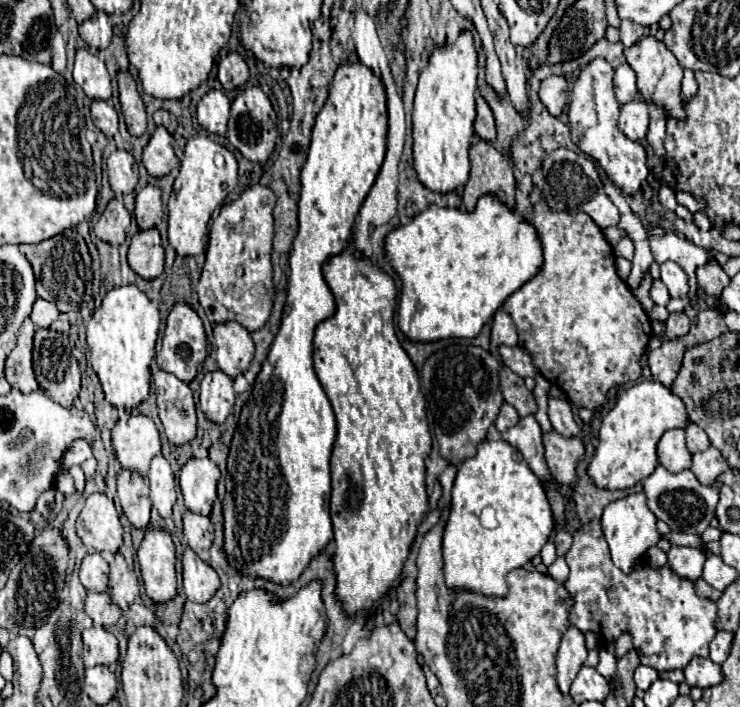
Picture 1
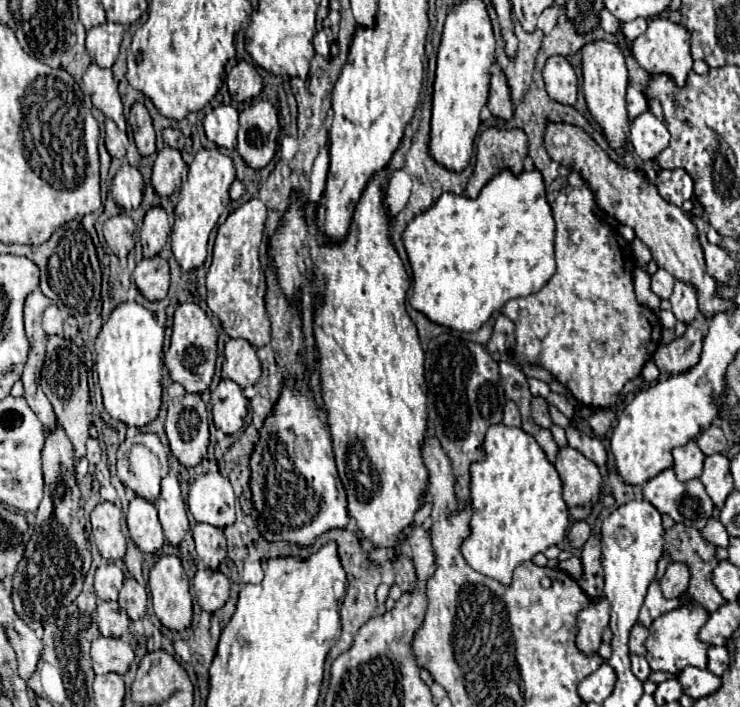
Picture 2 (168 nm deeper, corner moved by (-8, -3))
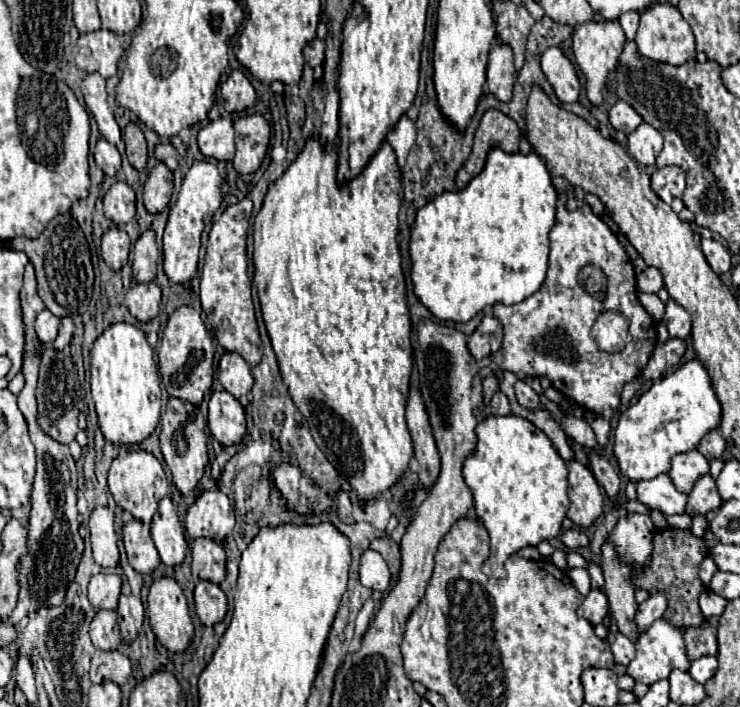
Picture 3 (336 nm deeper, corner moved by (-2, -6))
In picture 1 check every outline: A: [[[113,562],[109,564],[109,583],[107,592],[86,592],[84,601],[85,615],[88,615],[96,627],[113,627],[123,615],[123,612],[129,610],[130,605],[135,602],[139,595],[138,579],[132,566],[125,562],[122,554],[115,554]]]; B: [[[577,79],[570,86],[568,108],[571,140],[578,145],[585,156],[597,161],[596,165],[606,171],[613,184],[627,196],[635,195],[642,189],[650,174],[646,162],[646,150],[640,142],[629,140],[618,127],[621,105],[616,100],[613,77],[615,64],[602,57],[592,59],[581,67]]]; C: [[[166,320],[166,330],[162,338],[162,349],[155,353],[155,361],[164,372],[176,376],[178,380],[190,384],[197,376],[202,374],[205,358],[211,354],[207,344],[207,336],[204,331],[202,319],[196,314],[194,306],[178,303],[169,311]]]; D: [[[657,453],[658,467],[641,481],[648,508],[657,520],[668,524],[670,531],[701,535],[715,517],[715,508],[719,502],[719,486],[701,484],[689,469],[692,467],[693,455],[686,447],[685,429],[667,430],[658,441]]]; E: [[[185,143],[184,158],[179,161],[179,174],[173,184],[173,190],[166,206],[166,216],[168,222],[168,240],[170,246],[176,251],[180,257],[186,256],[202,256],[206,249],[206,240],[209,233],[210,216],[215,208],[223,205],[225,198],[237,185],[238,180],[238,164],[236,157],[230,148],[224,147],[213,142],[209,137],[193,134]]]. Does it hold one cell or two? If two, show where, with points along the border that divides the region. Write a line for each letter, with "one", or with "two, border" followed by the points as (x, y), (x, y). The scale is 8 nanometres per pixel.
A: two, border (107, 592), (110, 600), (123, 611)
B: one
C: one
D: two, border (659, 465), (663, 465), (674, 473), (684, 468), (688, 469)
E: one

